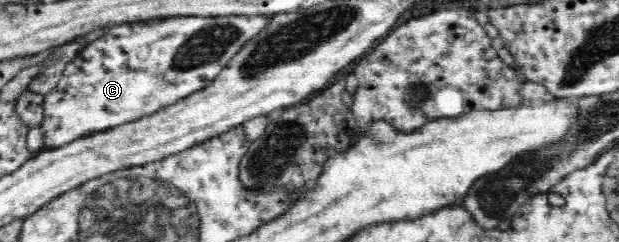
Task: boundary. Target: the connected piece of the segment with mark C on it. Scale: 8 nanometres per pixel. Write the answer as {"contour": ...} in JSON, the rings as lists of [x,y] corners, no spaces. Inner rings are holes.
{"contour":[[[266,16],[172,17],[160,23],[139,25],[123,23],[106,28],[105,35],[90,42],[63,71],[60,82],[43,100],[41,150],[60,147],[72,140],[91,136],[110,128],[136,121],[187,98],[211,85],[241,46],[269,24]]]}

